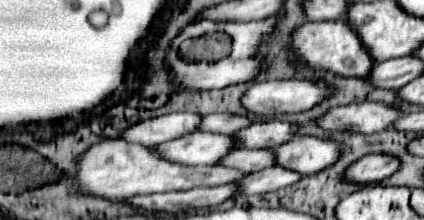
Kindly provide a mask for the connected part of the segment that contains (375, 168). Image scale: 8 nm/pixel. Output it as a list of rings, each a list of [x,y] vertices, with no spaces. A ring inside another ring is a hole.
[[[378,153],[378,155],[366,155],[362,159],[358,159],[356,163],[350,165],[346,179],[354,181],[354,183],[380,183],[388,177],[392,177],[396,171],[400,169],[400,159],[386,155],[386,153]]]

